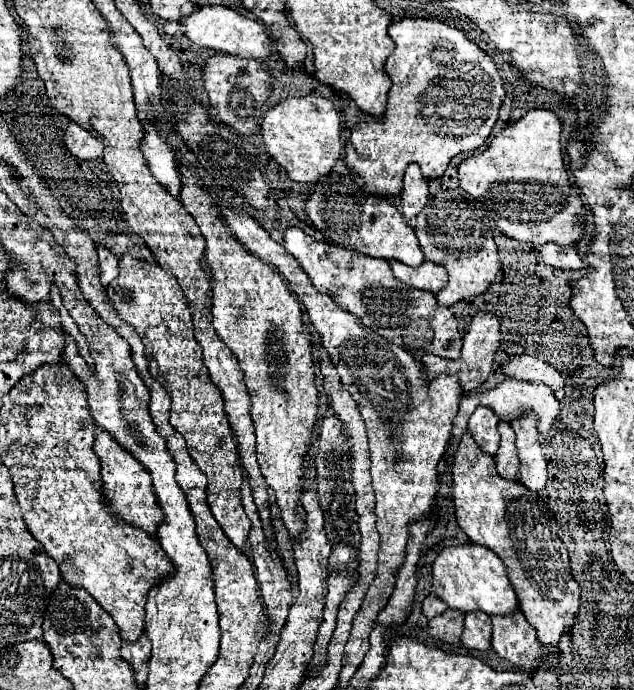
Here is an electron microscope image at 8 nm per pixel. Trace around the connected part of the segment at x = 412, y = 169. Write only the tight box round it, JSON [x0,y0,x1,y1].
[401,164,429,220]

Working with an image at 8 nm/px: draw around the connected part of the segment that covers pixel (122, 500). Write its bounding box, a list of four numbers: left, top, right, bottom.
[93,430,161,536]

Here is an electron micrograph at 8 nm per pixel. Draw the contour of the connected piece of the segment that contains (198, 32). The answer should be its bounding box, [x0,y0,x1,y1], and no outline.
[181,6,273,60]

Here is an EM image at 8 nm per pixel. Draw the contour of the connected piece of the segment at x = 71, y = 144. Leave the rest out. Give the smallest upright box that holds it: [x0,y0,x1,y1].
[65,122,103,160]

